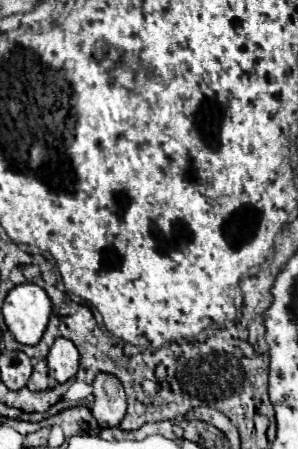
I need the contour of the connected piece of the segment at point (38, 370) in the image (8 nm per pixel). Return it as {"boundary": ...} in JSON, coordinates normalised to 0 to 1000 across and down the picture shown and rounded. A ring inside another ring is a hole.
{"boundary":[[[134,802],[134,806],[114,811],[94,864],[101,869],[154,869],[161,864],[161,815],[154,815],[154,802]]]}

